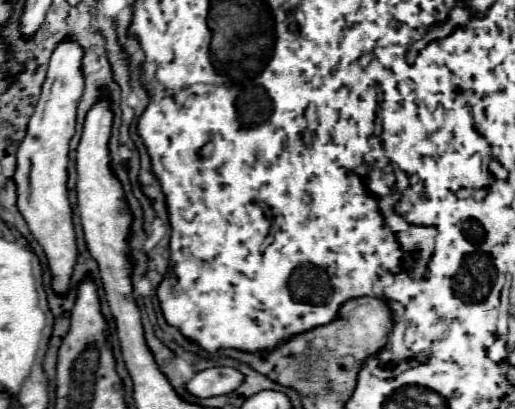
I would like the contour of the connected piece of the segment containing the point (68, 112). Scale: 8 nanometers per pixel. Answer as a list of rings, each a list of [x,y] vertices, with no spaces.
[[[66,36],[58,42],[50,64],[48,76],[42,86],[38,106],[30,118],[28,132],[18,150],[16,166],[16,186],[18,186],[18,208],[26,218],[26,224],[38,244],[44,248],[56,292],[66,292],[70,284],[70,274],[76,262],[76,238],[72,224],[72,208],[68,200],[68,150],[70,140],[76,132],[76,108],[84,92],[84,74],[82,74],[84,48],[72,36]]]

